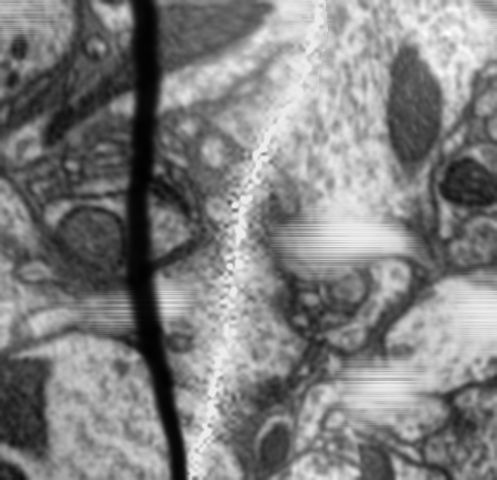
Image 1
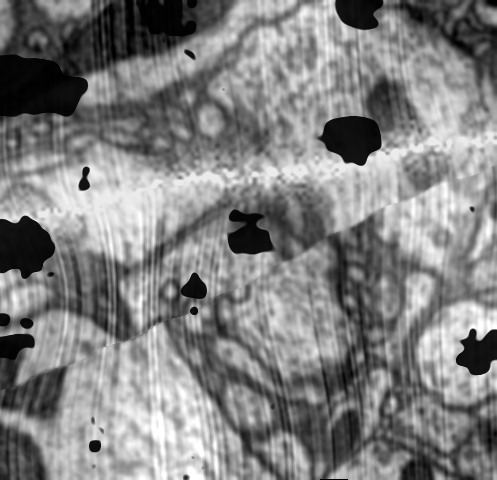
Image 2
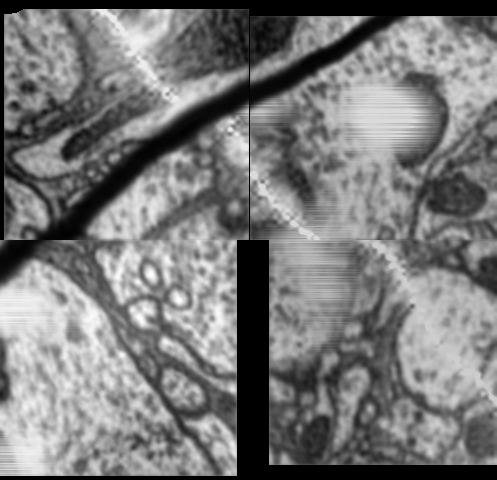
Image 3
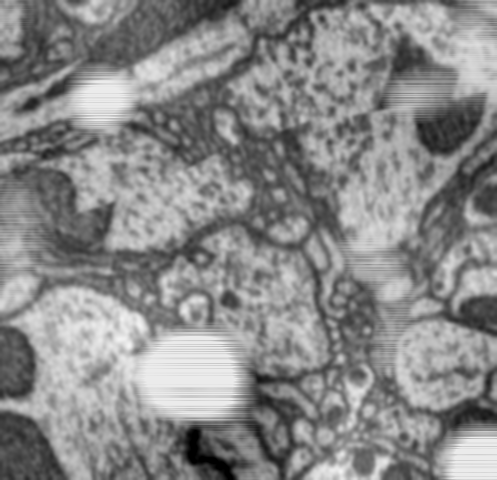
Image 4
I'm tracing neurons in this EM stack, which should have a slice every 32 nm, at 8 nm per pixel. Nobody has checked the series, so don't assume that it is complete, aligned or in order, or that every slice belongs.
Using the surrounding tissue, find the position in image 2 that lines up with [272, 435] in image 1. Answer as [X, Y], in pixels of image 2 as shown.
[341, 424]

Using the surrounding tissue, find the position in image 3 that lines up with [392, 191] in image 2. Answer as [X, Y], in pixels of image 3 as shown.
[385, 178]

